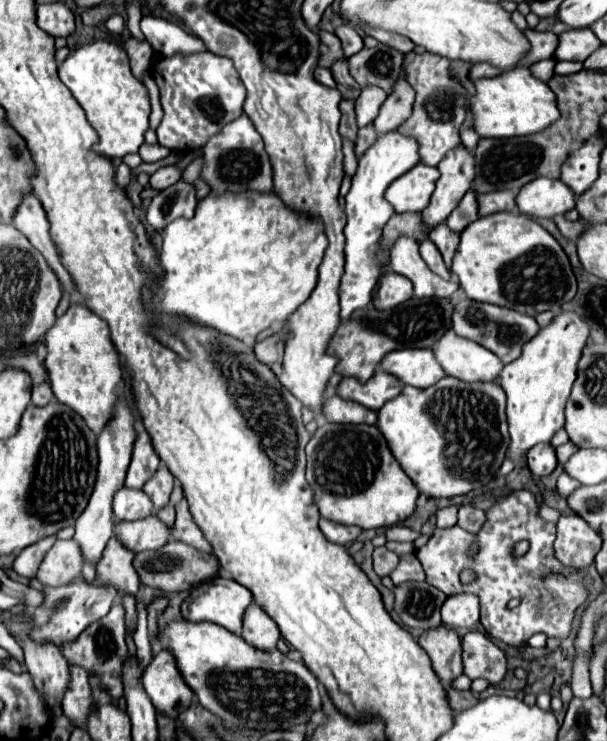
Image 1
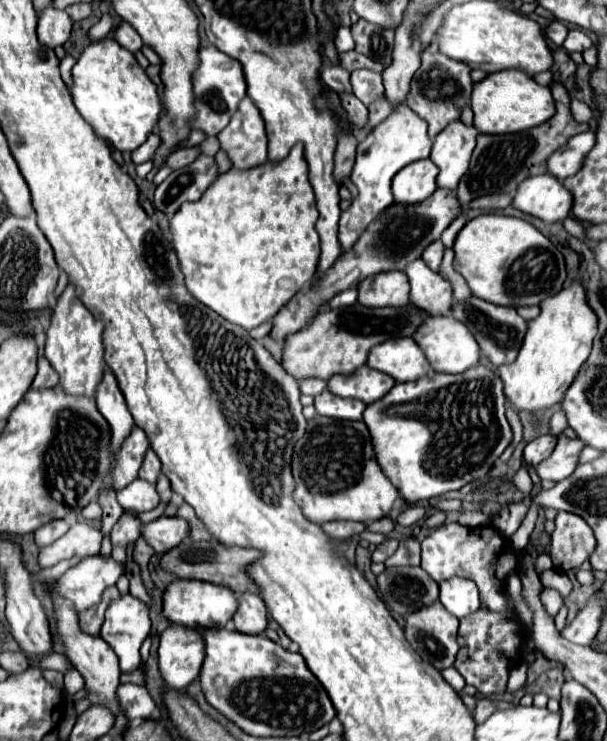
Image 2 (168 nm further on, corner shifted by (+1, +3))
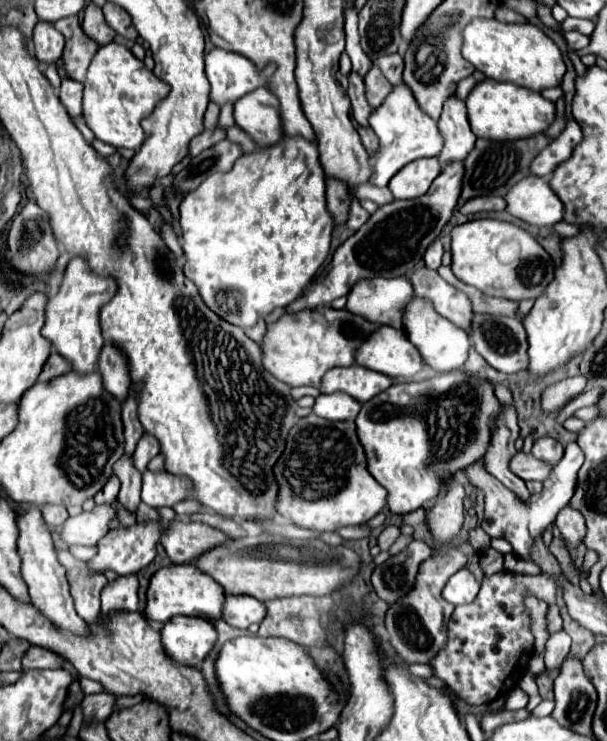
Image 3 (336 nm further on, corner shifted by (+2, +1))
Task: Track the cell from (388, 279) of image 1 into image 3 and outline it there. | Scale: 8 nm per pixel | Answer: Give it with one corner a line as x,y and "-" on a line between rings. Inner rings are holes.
406,277
362,279
352,287
346,309
374,323
402,329
402,315
412,299
414,293

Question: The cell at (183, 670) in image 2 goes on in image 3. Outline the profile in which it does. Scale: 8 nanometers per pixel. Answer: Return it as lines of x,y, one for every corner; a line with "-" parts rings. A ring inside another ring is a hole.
174,619
160,631
162,645
174,665
200,667
216,643
216,629
206,619

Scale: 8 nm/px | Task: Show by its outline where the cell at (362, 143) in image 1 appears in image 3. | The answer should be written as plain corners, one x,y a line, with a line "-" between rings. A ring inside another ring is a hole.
376,67
370,69
370,73
364,79
364,85
366,85
366,99
368,99
372,109
380,107
382,101
392,91
392,83
386,83
386,79
382,77
382,73

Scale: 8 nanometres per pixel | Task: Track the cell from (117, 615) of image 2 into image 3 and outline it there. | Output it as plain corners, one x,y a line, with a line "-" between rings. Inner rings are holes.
118,577
102,589
102,615
120,611
138,611
138,577

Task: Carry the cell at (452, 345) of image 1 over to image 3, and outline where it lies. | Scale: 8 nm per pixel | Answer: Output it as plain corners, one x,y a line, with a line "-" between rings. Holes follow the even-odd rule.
414,299
414,303
410,303
410,307
406,307
404,331
410,339
410,343
420,351
424,363
430,365
438,373
460,369
468,359
468,349
470,349
468,333
460,327
454,327
454,323
450,323
448,319
442,319
434,311
434,307
430,307
430,303
426,303
426,299

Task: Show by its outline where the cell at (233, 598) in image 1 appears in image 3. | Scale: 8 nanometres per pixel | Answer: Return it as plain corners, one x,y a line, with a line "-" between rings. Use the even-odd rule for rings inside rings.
192,563
186,565
170,565
160,571
156,571
150,579
148,587
148,603
146,603
146,617
150,621
160,621
166,623
176,615
186,615
186,617
204,617
210,621
216,621
222,617
226,593
210,575
202,575

